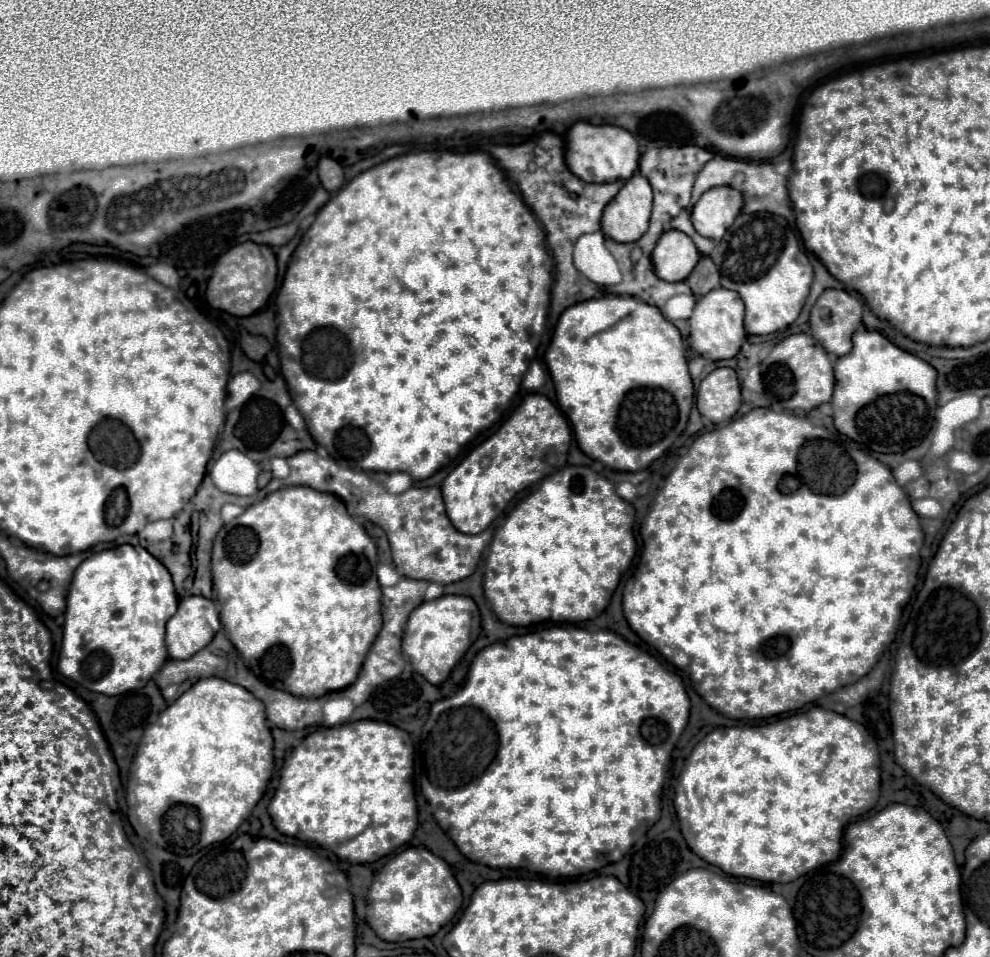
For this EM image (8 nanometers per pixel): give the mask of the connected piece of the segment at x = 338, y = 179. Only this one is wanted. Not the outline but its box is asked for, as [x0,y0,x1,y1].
[317,157,343,193]

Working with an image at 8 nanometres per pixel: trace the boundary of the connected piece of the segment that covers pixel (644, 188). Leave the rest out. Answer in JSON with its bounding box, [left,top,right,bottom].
[601,173,653,243]

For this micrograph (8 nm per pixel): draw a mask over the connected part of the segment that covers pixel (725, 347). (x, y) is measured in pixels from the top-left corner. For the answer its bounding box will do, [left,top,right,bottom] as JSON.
[689,287,747,361]

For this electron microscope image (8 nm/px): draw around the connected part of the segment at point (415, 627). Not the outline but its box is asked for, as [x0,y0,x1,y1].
[403,595,481,683]

